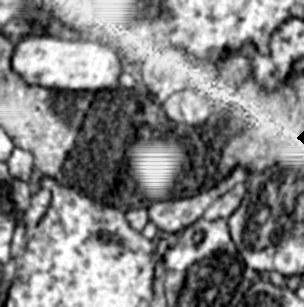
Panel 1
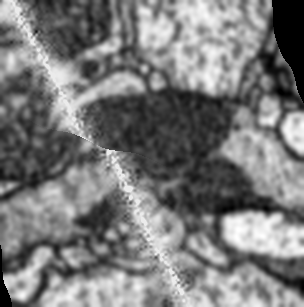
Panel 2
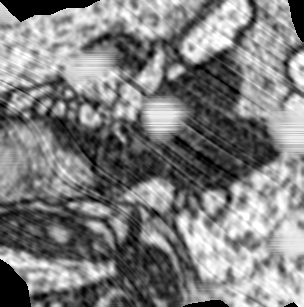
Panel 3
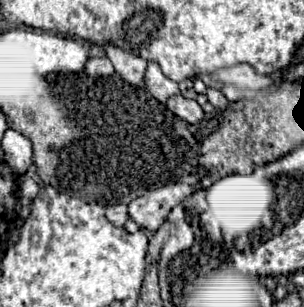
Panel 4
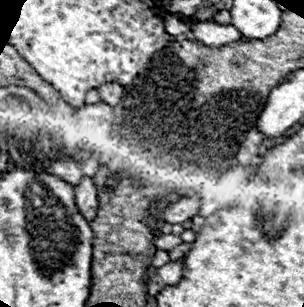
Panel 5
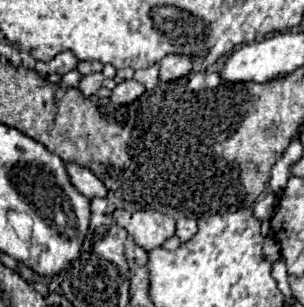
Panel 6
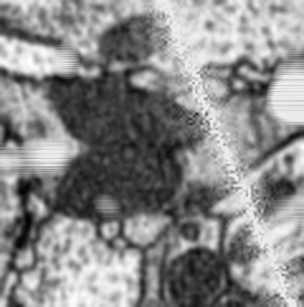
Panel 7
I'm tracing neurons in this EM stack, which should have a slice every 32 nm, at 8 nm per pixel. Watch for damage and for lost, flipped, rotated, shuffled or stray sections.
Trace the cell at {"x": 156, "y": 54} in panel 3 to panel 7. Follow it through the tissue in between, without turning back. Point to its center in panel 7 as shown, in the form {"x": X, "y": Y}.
{"x": 145, "y": 80}

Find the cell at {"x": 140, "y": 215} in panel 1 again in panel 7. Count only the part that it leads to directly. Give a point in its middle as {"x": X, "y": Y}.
{"x": 111, "y": 230}

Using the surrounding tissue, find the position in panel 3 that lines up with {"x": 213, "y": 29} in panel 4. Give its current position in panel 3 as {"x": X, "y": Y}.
{"x": 21, "y": 60}

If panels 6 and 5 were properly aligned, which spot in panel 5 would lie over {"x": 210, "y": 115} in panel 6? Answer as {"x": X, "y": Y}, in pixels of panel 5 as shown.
{"x": 227, "y": 120}

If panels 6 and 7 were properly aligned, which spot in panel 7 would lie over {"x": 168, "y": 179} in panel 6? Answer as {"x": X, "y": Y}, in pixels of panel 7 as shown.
{"x": 131, "y": 179}

